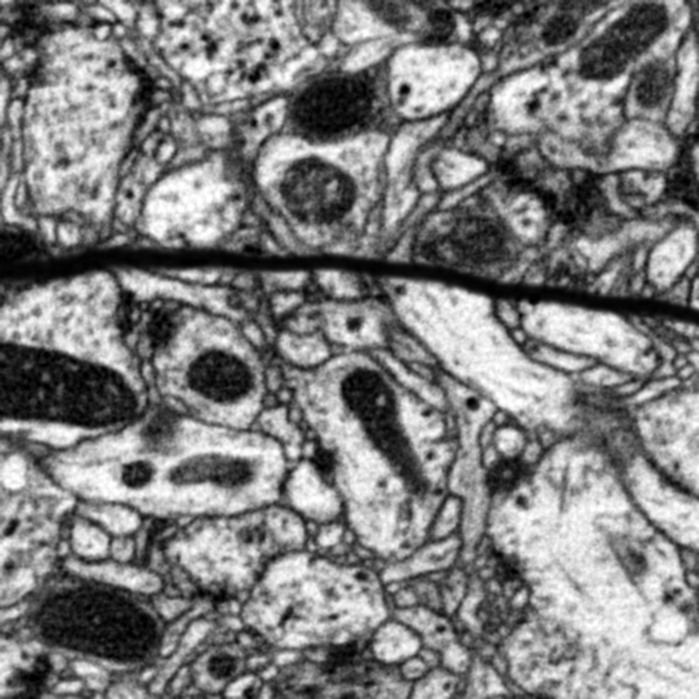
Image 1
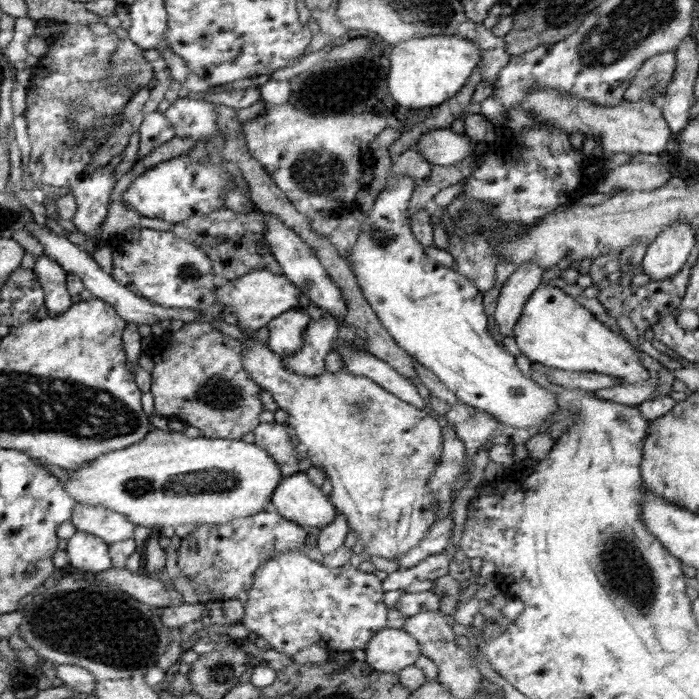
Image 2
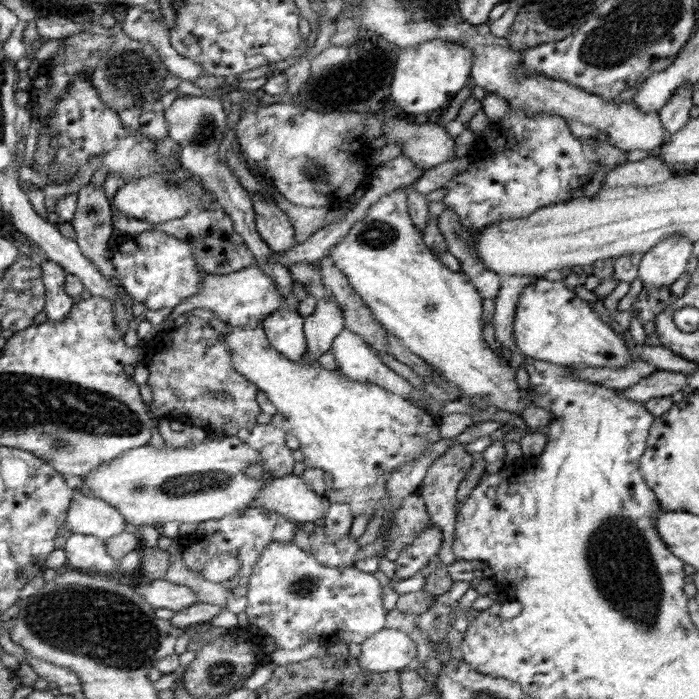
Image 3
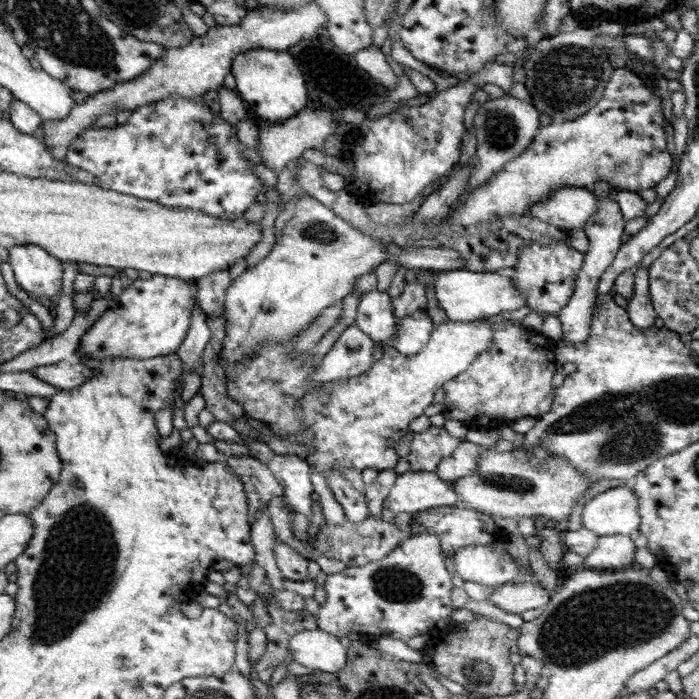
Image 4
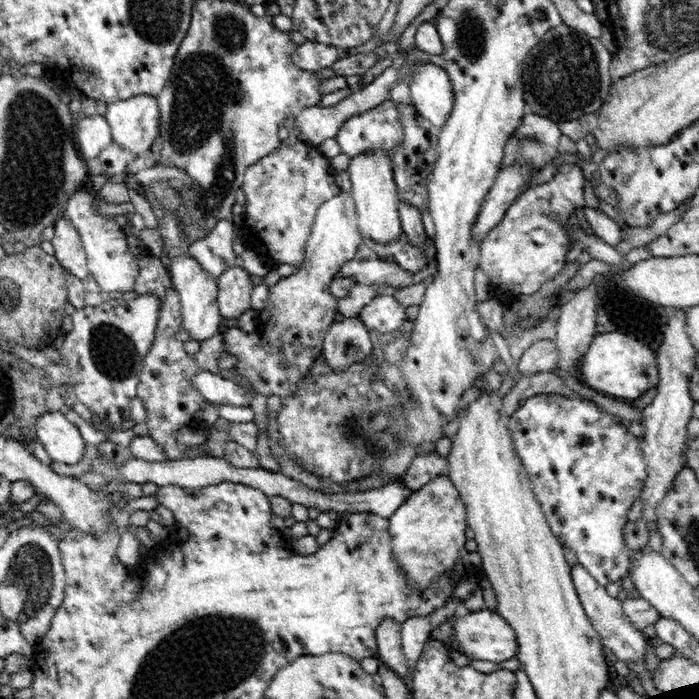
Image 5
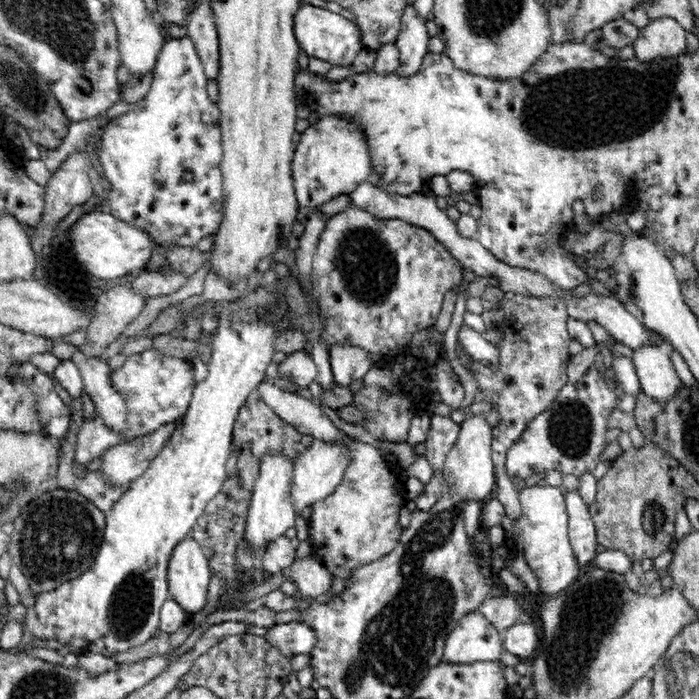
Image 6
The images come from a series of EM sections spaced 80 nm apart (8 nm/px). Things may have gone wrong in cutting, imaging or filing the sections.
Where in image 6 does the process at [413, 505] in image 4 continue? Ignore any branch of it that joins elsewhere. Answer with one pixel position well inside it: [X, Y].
[377, 640]

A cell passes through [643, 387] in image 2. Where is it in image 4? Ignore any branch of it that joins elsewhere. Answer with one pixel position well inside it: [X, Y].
[25, 384]

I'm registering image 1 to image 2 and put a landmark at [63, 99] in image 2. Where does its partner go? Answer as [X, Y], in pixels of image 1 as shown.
[62, 111]

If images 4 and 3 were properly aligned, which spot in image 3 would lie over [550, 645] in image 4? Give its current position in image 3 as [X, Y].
[148, 645]

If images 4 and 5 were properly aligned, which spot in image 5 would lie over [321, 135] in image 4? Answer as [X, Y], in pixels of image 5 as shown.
[565, 329]

